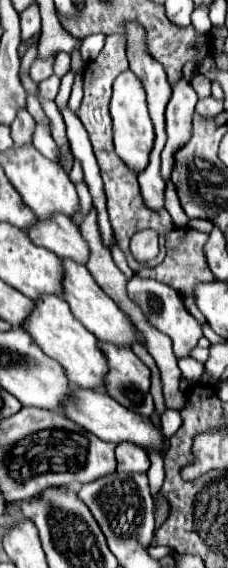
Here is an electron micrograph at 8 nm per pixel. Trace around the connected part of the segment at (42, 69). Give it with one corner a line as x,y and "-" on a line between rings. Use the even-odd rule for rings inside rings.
52,54
52,56
48,56
48,58
44,58
44,60
34,60
32,62
32,68
30,68
30,76
36,80
36,82
42,82
42,80
46,80
46,78
50,78
54,72
52,72
52,64
54,64
54,56
56,54

